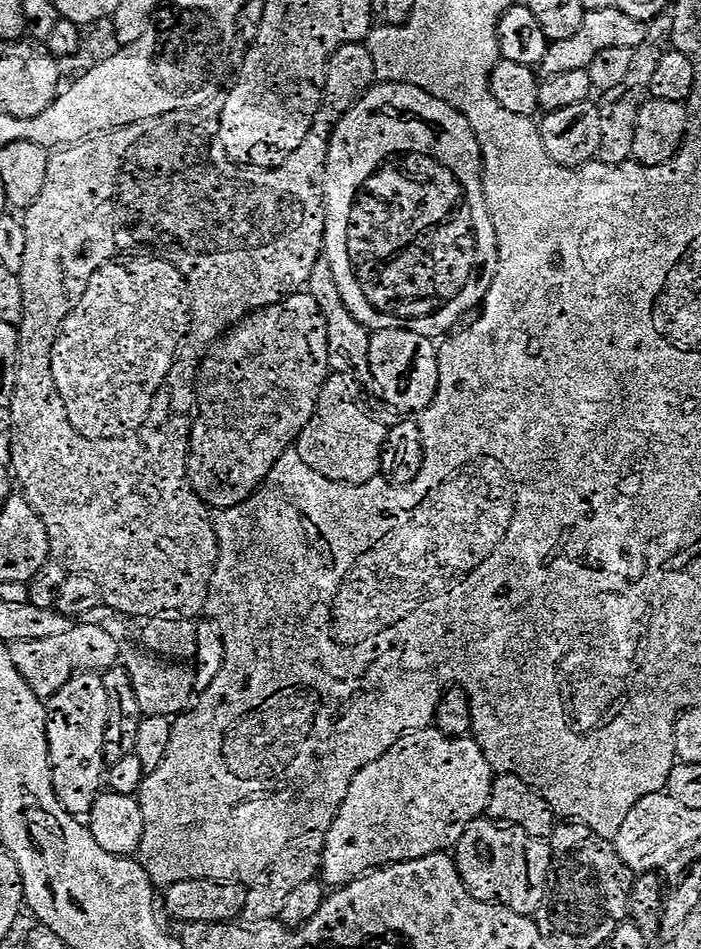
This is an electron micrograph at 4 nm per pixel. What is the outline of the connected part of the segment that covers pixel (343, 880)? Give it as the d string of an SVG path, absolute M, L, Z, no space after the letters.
M404 747L389 752L379 760L375 770L356 777L340 808L339 816L332 821L332 827L327 829L328 838L322 847L320 872L323 883L329 889L343 888L361 876L393 864L404 864L407 860L420 862L424 860L423 856L432 856L447 848L448 851L455 849L468 827L485 815L488 795L493 795L494 792L494 773L484 759L477 759L477 764L460 768L458 757L444 756L440 760L440 772L431 772L422 757L415 756L410 749Z

